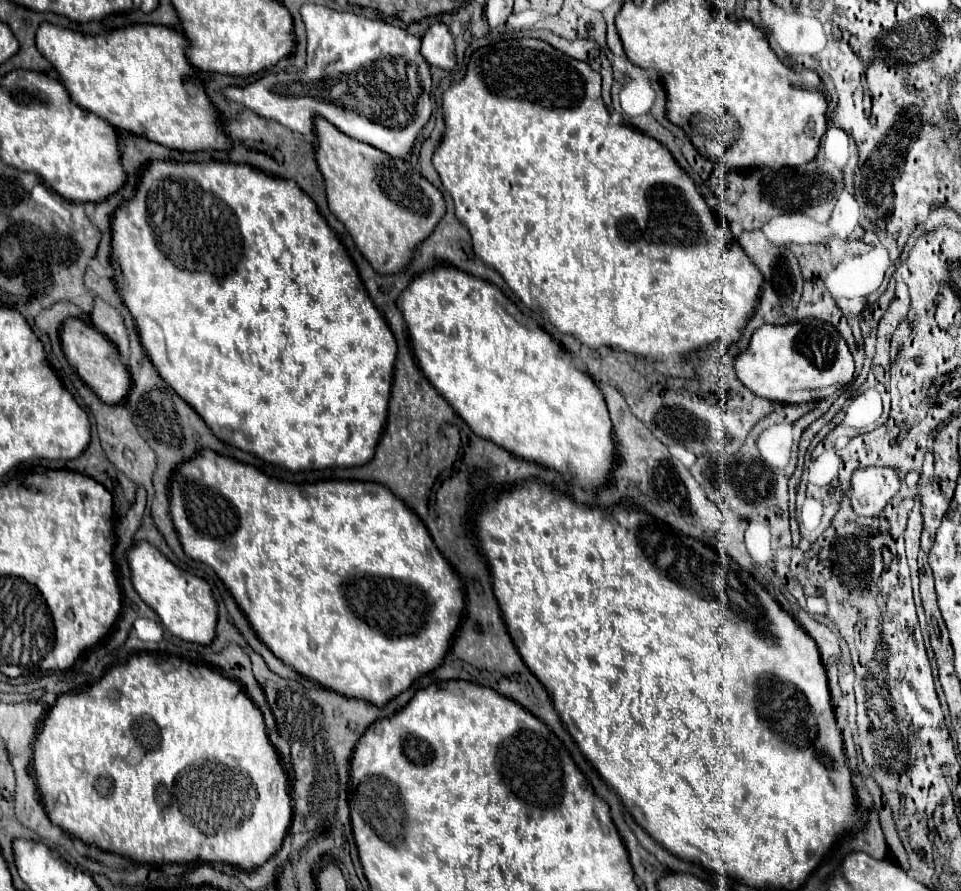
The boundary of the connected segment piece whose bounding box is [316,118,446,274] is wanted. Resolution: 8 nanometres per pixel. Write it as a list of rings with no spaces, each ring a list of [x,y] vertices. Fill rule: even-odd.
[[[316,122],[318,148],[316,160],[326,180],[328,206],[346,226],[358,250],[378,274],[396,274],[406,270],[416,248],[432,234],[444,216],[444,198],[418,170],[408,168],[404,160],[362,144],[338,132],[330,122]]]

